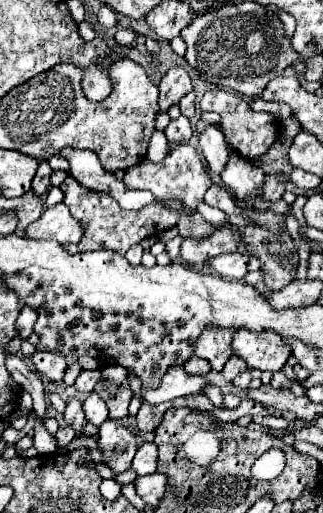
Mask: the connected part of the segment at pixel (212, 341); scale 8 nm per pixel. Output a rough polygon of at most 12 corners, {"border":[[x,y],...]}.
{"border":[[204,328],[194,354],[222,370],[232,356],[230,328]]}

